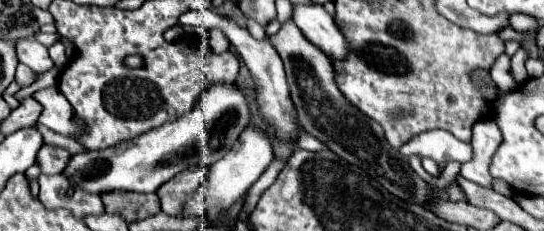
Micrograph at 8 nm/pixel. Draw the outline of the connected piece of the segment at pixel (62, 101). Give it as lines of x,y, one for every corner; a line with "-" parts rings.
44,88
32,94
34,100
38,100
42,104
42,112
38,122
44,124
46,128
60,132
64,136
74,138
80,132
82,122
74,116
74,110
70,106
70,102
66,100
66,96
62,96
62,92
58,92
58,88

